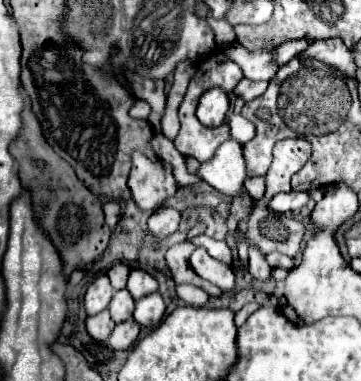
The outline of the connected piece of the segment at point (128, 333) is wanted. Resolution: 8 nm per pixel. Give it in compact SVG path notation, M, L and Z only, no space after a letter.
M126 320L126 322L116 324L116 328L110 334L108 344L114 350L128 350L138 340L138 334L140 334L140 326L134 320Z

